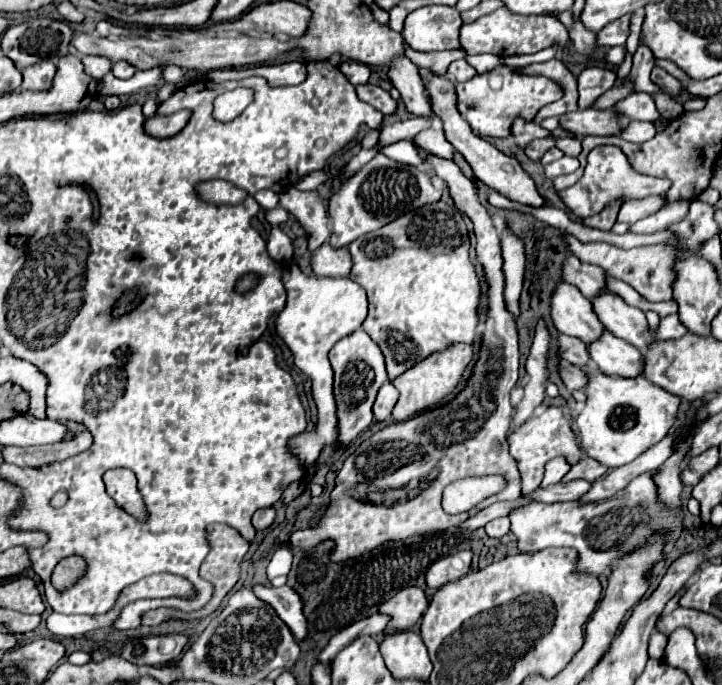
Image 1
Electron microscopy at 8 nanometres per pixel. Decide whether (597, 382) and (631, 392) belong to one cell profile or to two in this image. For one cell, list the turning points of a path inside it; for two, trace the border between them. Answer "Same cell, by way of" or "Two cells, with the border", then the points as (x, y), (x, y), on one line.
Same cell, by way of (615, 390)

